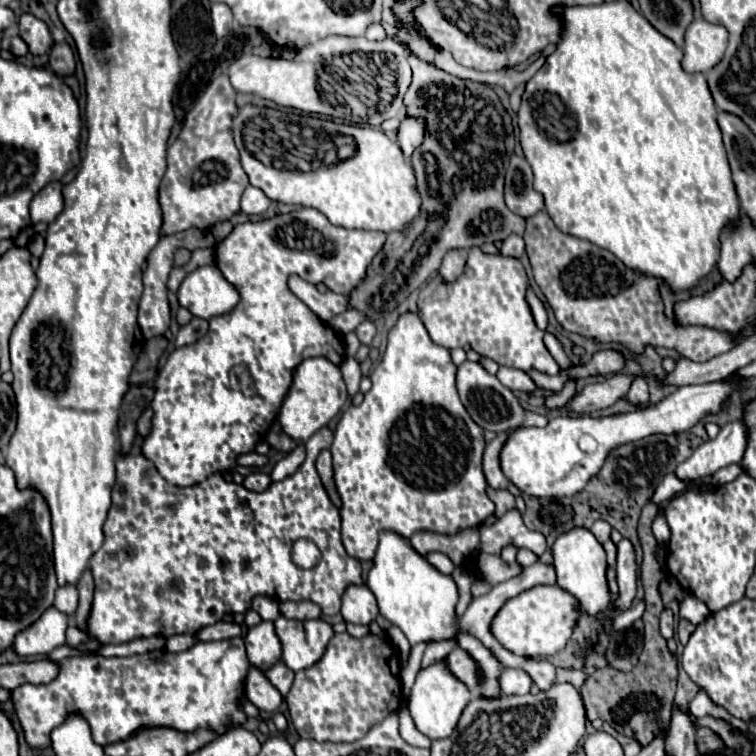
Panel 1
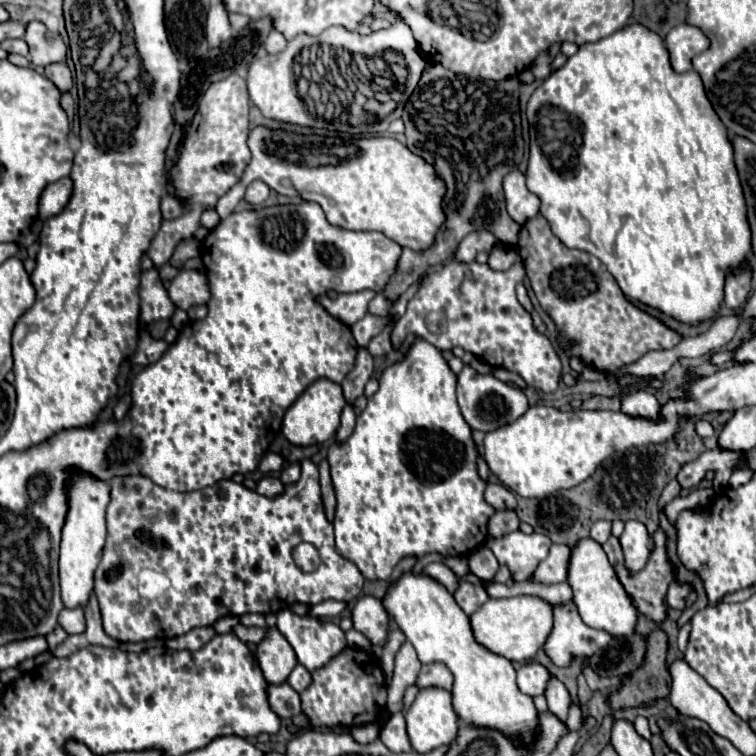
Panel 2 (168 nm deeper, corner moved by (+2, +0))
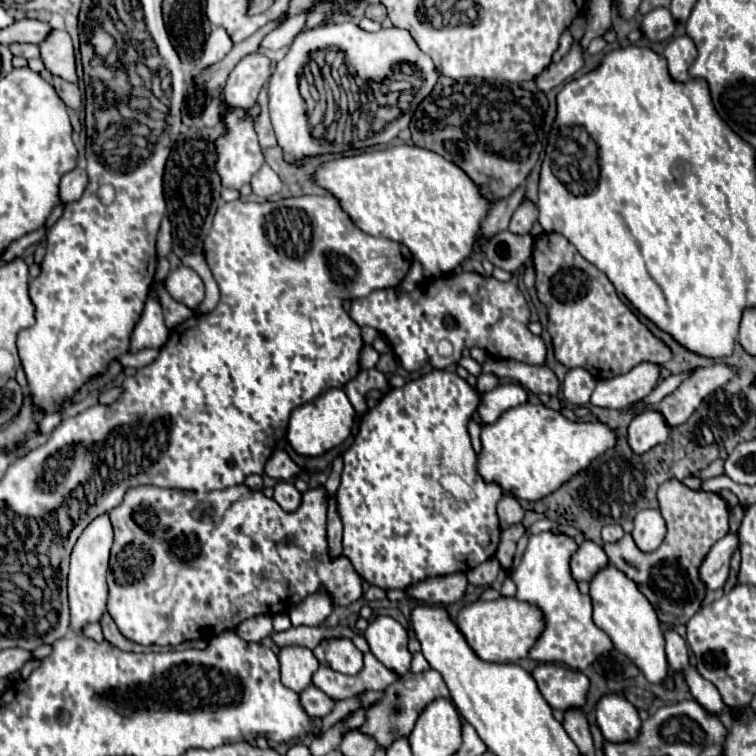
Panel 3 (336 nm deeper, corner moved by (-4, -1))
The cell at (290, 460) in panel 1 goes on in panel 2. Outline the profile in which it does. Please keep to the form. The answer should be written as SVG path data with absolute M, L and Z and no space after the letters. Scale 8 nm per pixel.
M288 464L288 466L282 470L282 474L280 474L280 480L282 480L284 484L294 484L298 478L300 478L300 466L298 466L298 464Z

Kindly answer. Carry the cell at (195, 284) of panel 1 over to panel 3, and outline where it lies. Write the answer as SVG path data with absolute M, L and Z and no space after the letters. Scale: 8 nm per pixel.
M180 265L174 273L164 279L166 291L180 303L190 309L196 309L198 303L204 299L204 283L198 273L186 265Z

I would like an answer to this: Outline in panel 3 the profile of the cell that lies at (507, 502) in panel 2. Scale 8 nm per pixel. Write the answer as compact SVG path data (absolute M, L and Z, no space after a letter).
M502 495L502 499L498 501L498 517L500 517L500 527L508 527L522 521L524 509L516 497Z

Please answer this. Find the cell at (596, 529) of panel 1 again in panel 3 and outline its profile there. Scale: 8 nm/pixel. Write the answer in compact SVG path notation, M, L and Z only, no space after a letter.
M606 525L606 527L602 529L602 539L604 539L604 543L614 543L614 541L618 541L622 535L624 535L624 531L622 531L620 525Z

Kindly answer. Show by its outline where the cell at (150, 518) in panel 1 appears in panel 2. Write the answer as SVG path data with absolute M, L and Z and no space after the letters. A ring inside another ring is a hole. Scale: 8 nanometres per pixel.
M302 460L300 466L300 480L286 486L284 496L276 496L276 500L260 496L258 492L232 480L222 480L220 484L196 492L170 492L144 476L112 478L112 500L106 512L108 538L102 562L96 568L94 586L106 634L118 642L142 642L156 638L162 632L164 638L174 638L198 626L212 626L222 616L242 616L248 612L276 614L296 602L312 606L324 600L344 600L348 604L356 600L362 592L364 576L360 576L360 570L350 560L342 558L334 548L334 528L324 514L318 468L312 460ZM300 542L310 542L320 554L320 564L314 572L302 572L292 560L292 548ZM158 554L160 572L170 578L172 586L162 598L144 600L136 590L138 572L144 568L156 570Z

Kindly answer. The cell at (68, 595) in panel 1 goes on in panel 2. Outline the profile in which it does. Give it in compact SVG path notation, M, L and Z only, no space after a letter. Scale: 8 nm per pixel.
M64 608L60 612L60 626L68 632L68 634L82 634L86 630L86 620L84 620L84 612L80 608L68 610Z

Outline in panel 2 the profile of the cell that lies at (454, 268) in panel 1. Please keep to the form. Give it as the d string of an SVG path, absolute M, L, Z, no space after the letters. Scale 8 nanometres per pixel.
M478 230L478 232L468 234L468 236L460 242L460 246L458 246L458 250L456 250L456 260L460 260L460 262L472 262L480 250L490 252L494 240L496 240L494 234L488 232L488 230Z

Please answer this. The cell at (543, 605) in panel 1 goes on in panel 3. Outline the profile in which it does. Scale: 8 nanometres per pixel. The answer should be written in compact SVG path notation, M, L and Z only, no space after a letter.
M500 597L496 601L478 599L466 605L456 615L456 625L480 659L492 663L514 663L528 657L530 649L536 645L544 629L544 617L536 605L518 601L516 597Z

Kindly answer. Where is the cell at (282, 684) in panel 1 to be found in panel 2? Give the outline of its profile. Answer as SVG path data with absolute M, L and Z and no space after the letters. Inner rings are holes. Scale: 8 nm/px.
M298 664L298 666L292 670L290 678L288 678L288 684L290 684L294 690L298 690L298 692L306 690L306 688L310 686L310 682L312 682L312 676L310 676L310 672L308 672L302 664ZM306 674L308 674L308 684L306 684Z

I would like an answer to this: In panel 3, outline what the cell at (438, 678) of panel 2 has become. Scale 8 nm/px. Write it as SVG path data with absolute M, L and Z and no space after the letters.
M434 669L422 671L418 675L414 673L406 673L402 675L394 685L390 685L384 691L384 699L370 705L368 707L368 719L366 723L360 727L364 733L372 735L378 745L388 747L392 741L396 741L398 737L408 737L418 715L422 713L422 709L432 701L432 699L440 699L440 697L448 697L450 691L446 689L446 681L442 681L442 675Z

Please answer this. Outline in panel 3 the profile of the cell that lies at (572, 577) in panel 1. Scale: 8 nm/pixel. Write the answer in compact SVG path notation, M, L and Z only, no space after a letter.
M610 563L606 569L602 569L602 573L598 573L598 577L594 577L594 581L590 581L590 599L594 607L594 625L608 633L614 647L632 659L650 683L660 683L668 671L664 635L660 631L660 621L654 613L654 607L650 601L646 601L634 581L630 581L620 569L614 569Z

